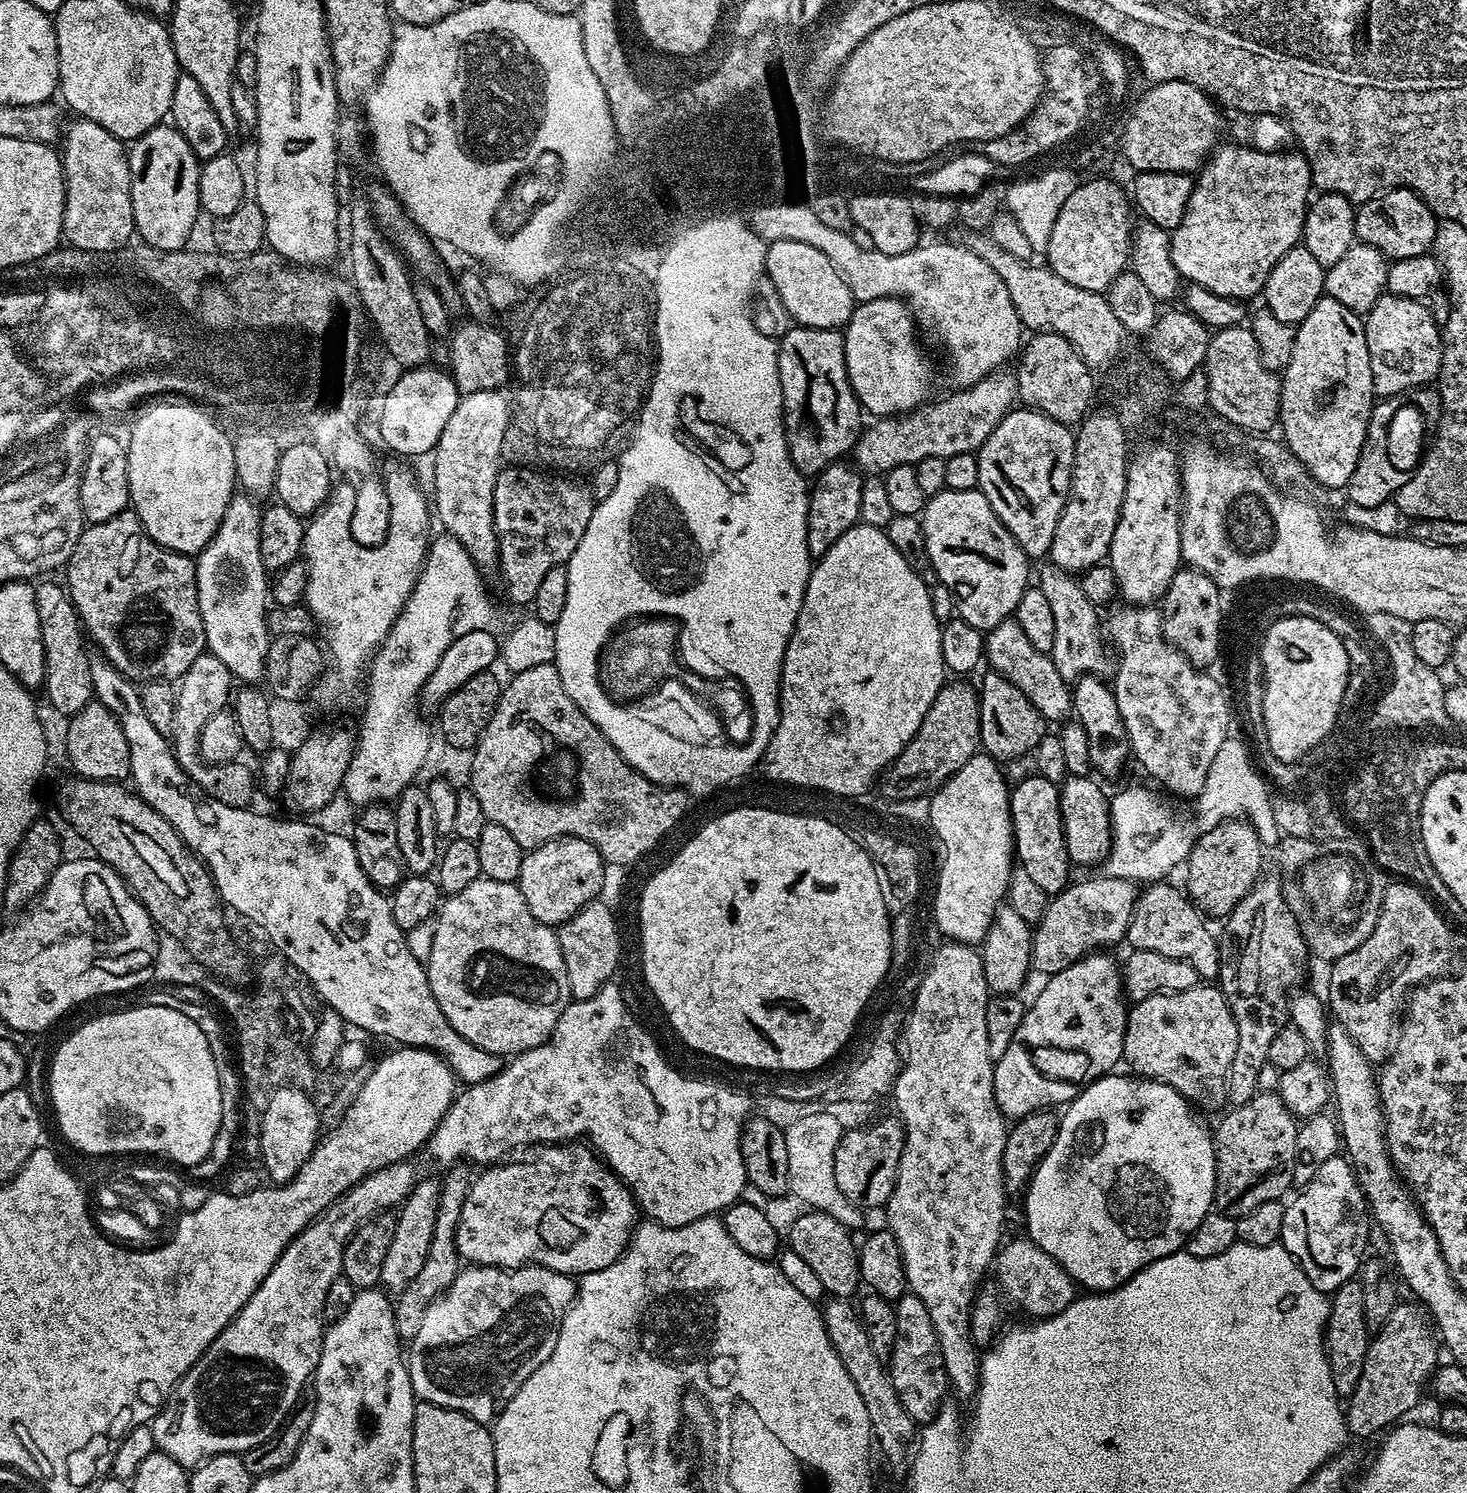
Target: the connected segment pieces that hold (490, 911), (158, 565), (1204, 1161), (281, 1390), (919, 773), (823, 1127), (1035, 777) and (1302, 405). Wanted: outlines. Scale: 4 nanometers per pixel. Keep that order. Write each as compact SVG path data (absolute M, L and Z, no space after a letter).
M483 878L470 882L470 886L466 886L466 890L447 897L439 905L438 915L435 917L434 923L436 925L434 950L430 950L430 958L426 962L428 981L430 982L430 990L438 1002L438 1006L442 1006L442 1014L446 1014L450 1026L454 1026L454 1030L458 1030L458 1034L462 1034L462 1038L474 1042L474 1046L495 1052L501 1058L528 1052L530 1049L538 1047L539 1044L545 1044L548 1037L551 1036L558 1018L570 1003L570 982L566 978L566 966L562 962L559 935L549 925L538 922L534 918L534 914L530 914L519 887L516 884L494 882Z
M125 510L106 522L88 524L67 562L67 572L68 597L80 615L85 633L93 645L96 643L100 647L97 648L99 655L109 660L128 680L147 682L165 679L172 682L190 670L194 658L205 655L195 559L191 555L171 552L161 544L155 544L135 511Z
M1109 1074L1101 1076L1098 1080L1093 1080L1071 1104L1063 1109L1060 1116L1060 1129L1054 1138L1054 1146L1050 1146L1050 1150L1036 1167L1036 1172L1032 1175L1027 1193L1022 1200L1024 1216L1028 1219L1027 1239L1036 1243L1046 1254L1052 1255L1068 1271L1070 1278L1081 1289L1092 1294L1110 1292L1143 1270L1145 1264L1181 1251L1188 1241L1188 1235L1196 1229L1198 1222L1202 1222L1202 1218L1206 1218L1206 1214L1213 1207L1212 1195L1216 1189L1214 1136L1209 1129L1207 1132L1196 1121L1195 1114L1197 1115L1197 1113L1194 1111L1193 1105L1189 1104L1182 1094L1178 1094L1178 1090L1157 1080L1145 1080L1132 1074L1127 1074L1128 1076L1116 1075Z
M412 1162L389 1164L387 1168L370 1173L348 1189L335 1204L321 1212L286 1245L270 1274L266 1274L266 1278L260 1283L260 1289L245 1302L239 1314L222 1330L222 1334L214 1338L211 1346L200 1355L196 1365L176 1383L167 1404L161 1408L156 1419L151 1421L150 1427L159 1451L180 1464L196 1466L209 1456L246 1453L270 1438L274 1430L278 1430L286 1414L299 1401L305 1391L304 1383L307 1380L309 1383L320 1361L320 1342L326 1328L324 1303L330 1282L341 1274L346 1242L363 1221L403 1204L417 1179L418 1173Z
M949 681L940 688L922 726L910 742L892 761L890 773L900 784L913 784L916 788L935 789L954 775L980 748L979 693L964 682Z
M825 1110L797 1115L796 1121L784 1128L786 1138L786 1158L790 1158L788 1187L791 1195L796 1195L809 1209L825 1212L837 1219L845 1228L856 1230L864 1224L865 1213L849 1202L846 1194L838 1190L834 1182L834 1154L842 1135L837 1119Z
M1031 774L1025 780L1017 782L1016 786L1011 789L1009 798L1009 814L1011 816L1010 823L1010 840L1011 847L1014 849L1015 859L1020 859L1018 864L1019 871L1026 874L1026 878L1038 890L1049 894L1061 892L1063 888L1067 888L1070 883L1068 877L1068 868L1070 869L1070 861L1068 852L1064 846L1063 824L1060 818L1060 790L1057 784L1050 782L1046 778L1042 778L1039 774Z
M1323 295L1306 314L1303 322L1295 325L1294 354L1284 368L1280 382L1279 431L1284 431L1283 443L1289 453L1324 488L1347 489L1350 474L1358 466L1358 454L1362 454L1362 442L1368 433L1368 420L1374 407L1370 354L1366 346L1366 330L1361 313L1346 310L1342 302Z

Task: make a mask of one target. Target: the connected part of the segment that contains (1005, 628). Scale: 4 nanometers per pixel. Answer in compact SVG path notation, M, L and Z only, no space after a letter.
M1015 618L1003 620L993 628L987 629L984 638L984 660L991 671L1014 682L1014 686L1018 686L1018 690L1022 690L1022 694L1030 698L1034 710L1038 710L1038 714L1042 714L1045 721L1060 720L1072 712L1069 681L1064 680L1062 674L1058 674L1058 666L1054 666L1049 653L1034 650L1030 638L1026 638L1022 626L1018 626Z

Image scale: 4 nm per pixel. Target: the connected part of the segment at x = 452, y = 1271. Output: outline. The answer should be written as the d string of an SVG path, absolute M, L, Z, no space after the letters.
M460 1162L443 1173L438 1214L434 1218L434 1238L430 1242L426 1262L422 1270L410 1282L410 1286L406 1286L406 1290L399 1293L394 1300L396 1332L400 1335L401 1341L411 1342L414 1334L418 1334L418 1326L422 1324L422 1314L426 1314L428 1307L451 1286L454 1278L462 1270L460 1252L456 1249L456 1231L458 1218L462 1214L462 1206L466 1202L468 1191L472 1189L474 1172L471 1170L473 1171L467 1163Z

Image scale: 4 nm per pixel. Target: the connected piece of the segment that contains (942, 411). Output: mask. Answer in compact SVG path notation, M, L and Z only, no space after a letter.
M1002 367L998 369L997 372L992 372L986 379L980 380L976 384L972 384L969 388L961 388L959 390L953 391L953 393L953 396L948 396L945 398L945 400L938 401L937 404L932 404L933 402L930 402L924 407L921 407L919 410L913 410L911 412L897 414L894 416L885 416L883 418L877 419L875 422L872 422L876 424L870 425L869 428L867 425L867 427L861 431L860 435L856 437L856 445L853 446L850 453L855 467L864 474L883 474L890 471L894 466L902 466L903 464L916 465L918 462L922 462L922 458L942 458L943 460L948 460L954 454L979 452L980 447L986 442L986 438L990 438L990 434L994 434L994 426L998 426L998 422L1002 422L1002 418L1006 418L1006 414L1011 412L1014 405L1017 403L1018 397L1016 395L1016 374L1015 371L1009 370L1007 367Z

